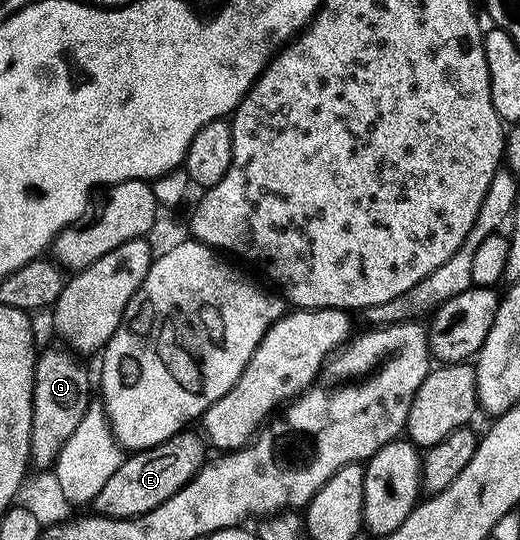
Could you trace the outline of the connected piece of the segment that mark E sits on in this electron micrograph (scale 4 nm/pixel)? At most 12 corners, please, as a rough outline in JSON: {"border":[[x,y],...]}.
{"border":[[193,430],[126,455],[92,511],[122,520],[179,494],[206,463]]}

